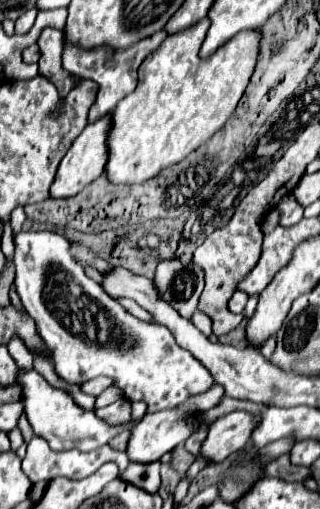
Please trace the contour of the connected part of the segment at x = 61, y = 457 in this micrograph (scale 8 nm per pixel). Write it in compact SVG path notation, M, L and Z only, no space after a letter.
M34 436L30 442L28 442L28 448L26 448L26 456L22 460L22 470L24 474L32 480L32 484L36 482L42 482L42 480L50 480L50 478L56 478L56 476L66 476L66 478L86 478L90 476L92 472L96 472L100 468L100 460L114 460L118 464L119 472L123 472L130 464L130 460L126 458L126 452L118 452L118 450L112 450L110 446L102 446L98 450L92 450L92 452L82 452L82 450L66 450L66 452L54 452L50 450L48 442L40 436Z

